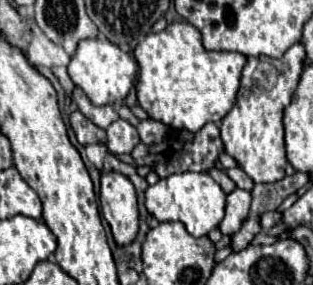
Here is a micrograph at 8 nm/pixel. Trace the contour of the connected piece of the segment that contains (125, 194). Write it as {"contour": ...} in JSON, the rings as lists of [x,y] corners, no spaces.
{"contour":[[[118,171],[100,175],[100,209],[108,221],[114,241],[130,245],[138,233],[138,205],[132,181]]]}

